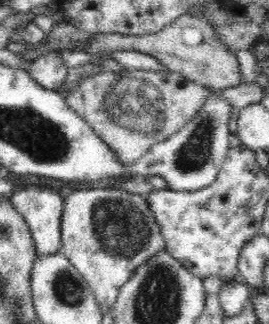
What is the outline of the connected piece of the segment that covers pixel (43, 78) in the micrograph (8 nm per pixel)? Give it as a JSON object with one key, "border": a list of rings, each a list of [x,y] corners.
{"border":[[[51,51],[32,60],[27,72],[40,88],[59,91],[65,83],[68,70],[61,53]]]}

